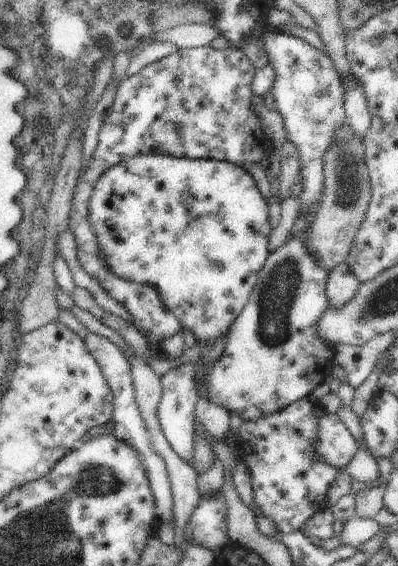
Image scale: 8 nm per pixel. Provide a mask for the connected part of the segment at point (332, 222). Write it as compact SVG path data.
M344 122L333 134L323 161L323 197L311 219L309 229L305 232L305 241L307 251L315 258L316 264L324 270L331 271L340 263L346 262L371 199L371 178L365 161L364 138L358 136L351 126Z

